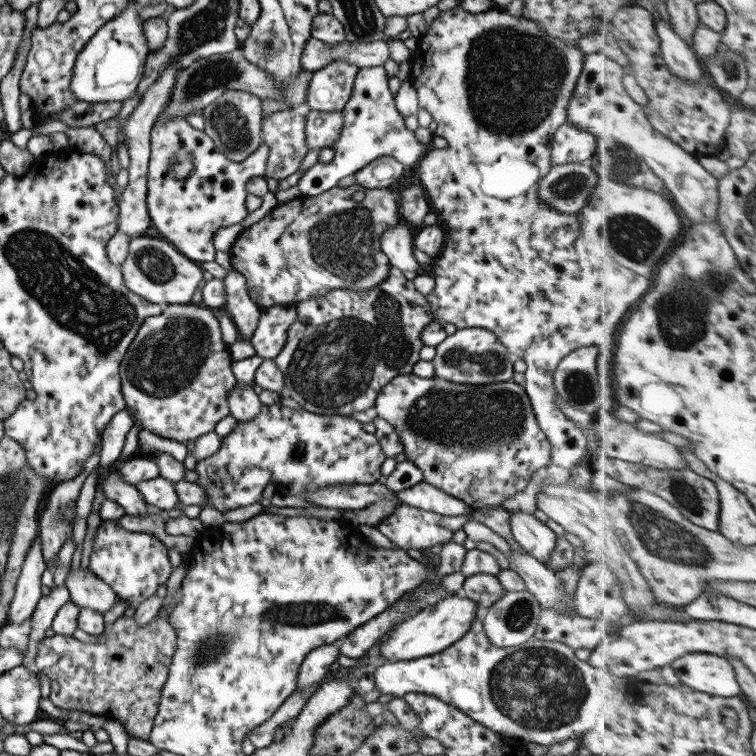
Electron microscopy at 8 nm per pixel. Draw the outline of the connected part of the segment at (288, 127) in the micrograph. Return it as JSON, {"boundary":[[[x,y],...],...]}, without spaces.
{"boundary":[[[292,109],[270,114],[264,120],[261,125],[261,137],[269,148],[264,178],[270,177],[279,181],[299,170],[302,159],[309,151],[307,147],[307,136],[305,135],[306,122],[307,118],[299,116]]]}

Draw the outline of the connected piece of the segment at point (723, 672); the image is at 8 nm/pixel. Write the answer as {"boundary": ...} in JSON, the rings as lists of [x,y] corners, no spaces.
{"boundary":[[[693,652],[671,664],[686,685],[696,690],[726,698],[744,696],[732,661],[707,652]]]}

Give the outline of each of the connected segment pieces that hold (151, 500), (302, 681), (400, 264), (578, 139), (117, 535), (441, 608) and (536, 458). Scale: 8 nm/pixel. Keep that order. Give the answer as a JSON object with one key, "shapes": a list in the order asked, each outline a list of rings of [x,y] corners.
{"shapes":[[[[163,477],[138,482],[135,488],[140,492],[142,499],[154,509],[158,508],[164,512],[172,509],[183,511],[184,509],[176,491],[174,491],[174,484]]],[[[327,644],[312,649],[300,665],[297,689],[309,689],[312,683],[317,683],[333,671],[337,662],[339,648],[336,644]]],[[[401,221],[384,232],[380,248],[392,266],[404,272],[406,270],[420,272],[421,266],[414,258],[412,229],[406,222]]],[[[566,122],[554,131],[550,143],[554,164],[587,163],[597,147],[597,136]]],[[[114,520],[102,521],[92,538],[89,570],[104,580],[118,596],[118,600],[130,604],[142,604],[156,594],[160,585],[168,580],[172,564],[166,556],[166,546],[160,539],[144,532],[128,532]]],[[[461,593],[452,594],[428,606],[415,615],[411,615],[402,622],[397,623],[390,633],[389,639],[379,648],[379,660],[388,663],[404,660],[414,660],[432,656],[442,652],[445,648],[460,640],[465,632],[471,629],[474,617],[478,616],[478,604],[462,596]]],[[[408,373],[395,376],[388,384],[385,384],[376,397],[374,407],[376,408],[377,416],[387,420],[395,428],[397,435],[401,438],[400,442],[403,444],[403,453],[406,454],[407,460],[422,471],[424,481],[434,486],[434,488],[438,488],[442,492],[464,501],[473,511],[488,508],[489,506],[502,506],[502,502],[506,499],[524,490],[528,484],[528,479],[531,479],[534,472],[548,466],[550,462],[550,439],[543,434],[543,430],[539,427],[525,388],[513,380],[492,384],[460,384],[436,375],[424,378],[416,376],[414,373]]]]}

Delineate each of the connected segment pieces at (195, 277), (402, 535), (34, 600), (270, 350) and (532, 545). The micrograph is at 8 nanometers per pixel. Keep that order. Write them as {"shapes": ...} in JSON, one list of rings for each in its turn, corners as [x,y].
{"shapes":[[[[153,236],[133,237],[129,244],[128,257],[121,266],[125,285],[132,292],[154,304],[188,304],[203,279],[203,266],[183,256],[175,246],[164,238]]],[[[401,503],[396,507],[396,511],[380,522],[380,525],[376,528],[400,549],[414,548],[414,550],[423,550],[439,545],[444,546],[452,540],[454,533],[462,529],[469,520],[470,515],[440,516],[436,512],[420,510],[420,508]]],[[[39,533],[23,562],[7,618],[7,622],[10,624],[20,624],[30,619],[38,602],[42,599],[40,578],[42,578],[42,572],[46,570],[46,566],[43,560],[41,542]]],[[[271,305],[261,311],[258,326],[251,338],[255,354],[273,359],[284,348],[288,338],[287,330],[294,324],[297,309],[293,306]]],[[[510,513],[510,532],[516,542],[539,562],[549,564],[551,552],[556,548],[556,534],[532,514]]]]}

